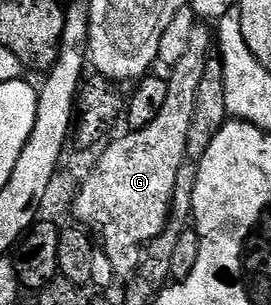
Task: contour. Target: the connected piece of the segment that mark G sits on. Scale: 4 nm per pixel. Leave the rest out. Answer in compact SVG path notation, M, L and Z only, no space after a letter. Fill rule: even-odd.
M197 22L190 33L190 46L186 54L167 73L168 93L162 111L150 126L137 132L129 131L125 140L113 139L108 149L100 156L100 161L92 168L92 173L84 180L84 185L76 192L76 201L72 204L72 212L79 223L93 237L100 236L102 250L110 258L113 273L117 277L132 276L141 271L146 259L146 249L154 243L168 227L172 214L174 186L178 182L178 174L186 166L188 160L188 139L190 138L190 122L194 122L194 106L198 99L198 86L206 74L206 62L214 56L214 32Z

